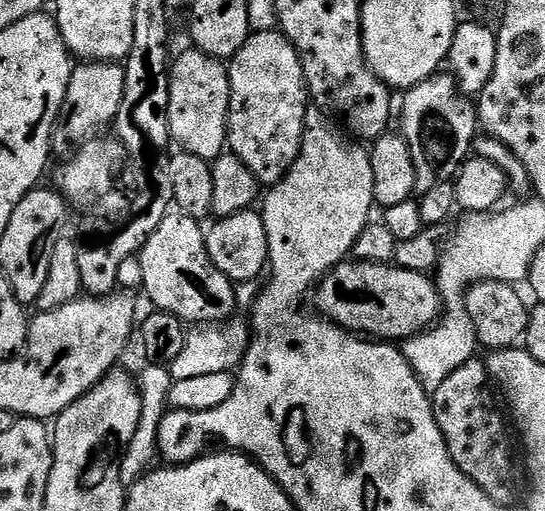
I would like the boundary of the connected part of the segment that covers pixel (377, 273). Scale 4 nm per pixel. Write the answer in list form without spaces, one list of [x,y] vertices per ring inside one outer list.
[[[349,258],[343,264],[336,264],[320,280],[314,289],[314,297],[319,315],[332,321],[340,328],[357,333],[365,338],[381,342],[403,342],[431,328],[442,315],[440,292],[436,288],[435,279],[425,273],[396,267],[395,263],[375,264],[365,260]]]

